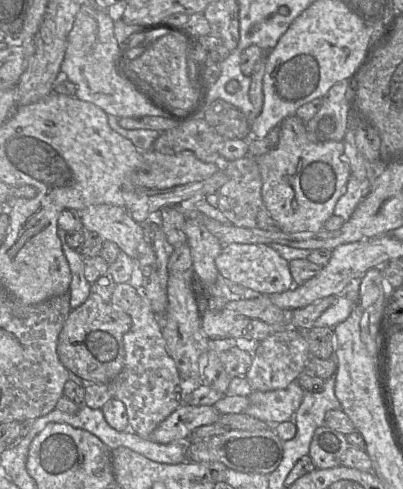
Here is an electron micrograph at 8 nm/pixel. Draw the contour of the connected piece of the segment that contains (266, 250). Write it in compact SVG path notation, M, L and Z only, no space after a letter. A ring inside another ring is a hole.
M233 243L224 246L216 258L216 267L225 279L263 295L282 293L294 286L289 262L266 244Z

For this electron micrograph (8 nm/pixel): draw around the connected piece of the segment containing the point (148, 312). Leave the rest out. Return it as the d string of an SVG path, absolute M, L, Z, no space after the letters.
M142 290L127 311L132 319L130 330L124 335L125 360L119 375L110 383L112 397L123 402L128 415L129 430L141 438L150 438L157 426L171 413L183 405L182 381L175 361L169 355L163 337L163 323L151 308L150 302Z

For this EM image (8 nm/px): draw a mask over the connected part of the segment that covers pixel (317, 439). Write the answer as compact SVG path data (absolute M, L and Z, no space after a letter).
M322 426L313 434L309 456L318 469L334 468L341 465L342 455L349 447L346 435Z

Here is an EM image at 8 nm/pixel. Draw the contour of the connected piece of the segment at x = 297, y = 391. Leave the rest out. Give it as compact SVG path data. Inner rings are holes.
M297 380L292 381L285 389L253 391L247 396L249 406L244 413L269 425L289 421L298 410L304 393Z

